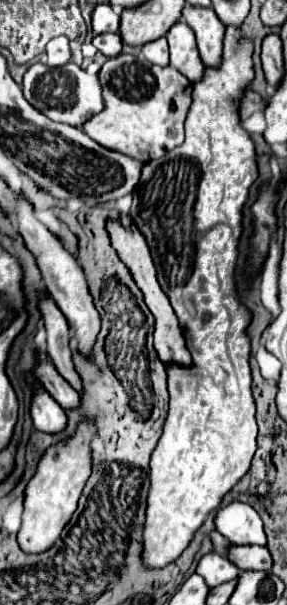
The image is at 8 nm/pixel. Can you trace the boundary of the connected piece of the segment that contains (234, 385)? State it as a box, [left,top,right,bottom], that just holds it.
[136,27,258,569]

